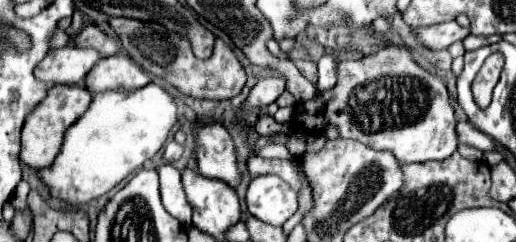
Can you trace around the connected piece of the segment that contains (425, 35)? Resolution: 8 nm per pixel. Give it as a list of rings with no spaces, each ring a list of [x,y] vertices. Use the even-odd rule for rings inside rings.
[[[446,22],[446,24],[436,24],[436,26],[426,26],[426,28],[412,28],[412,32],[418,36],[418,40],[432,48],[432,50],[440,50],[440,48],[448,48],[454,42],[464,40],[466,36],[470,36],[470,28],[462,28],[458,22]]]

